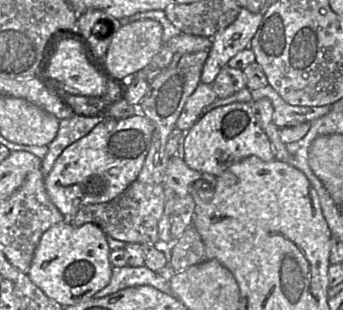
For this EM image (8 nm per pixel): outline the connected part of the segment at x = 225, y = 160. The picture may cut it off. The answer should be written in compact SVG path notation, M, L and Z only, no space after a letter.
M253 101L214 108L200 116L184 134L181 157L189 168L197 172L218 177L234 163L250 156L264 162L275 160L271 143L256 118Z

